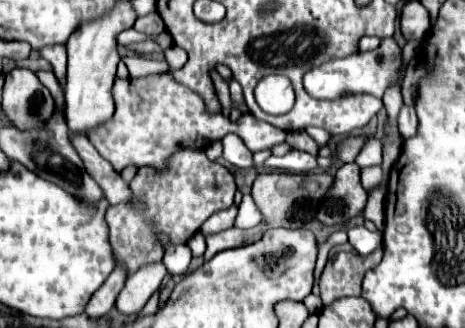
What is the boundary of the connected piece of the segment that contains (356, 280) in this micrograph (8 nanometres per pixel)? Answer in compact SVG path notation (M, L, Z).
M340 252L326 262L320 278L320 296L324 306L332 304L344 296L360 296L360 286L366 270L376 266L376 262L348 262L348 254Z

